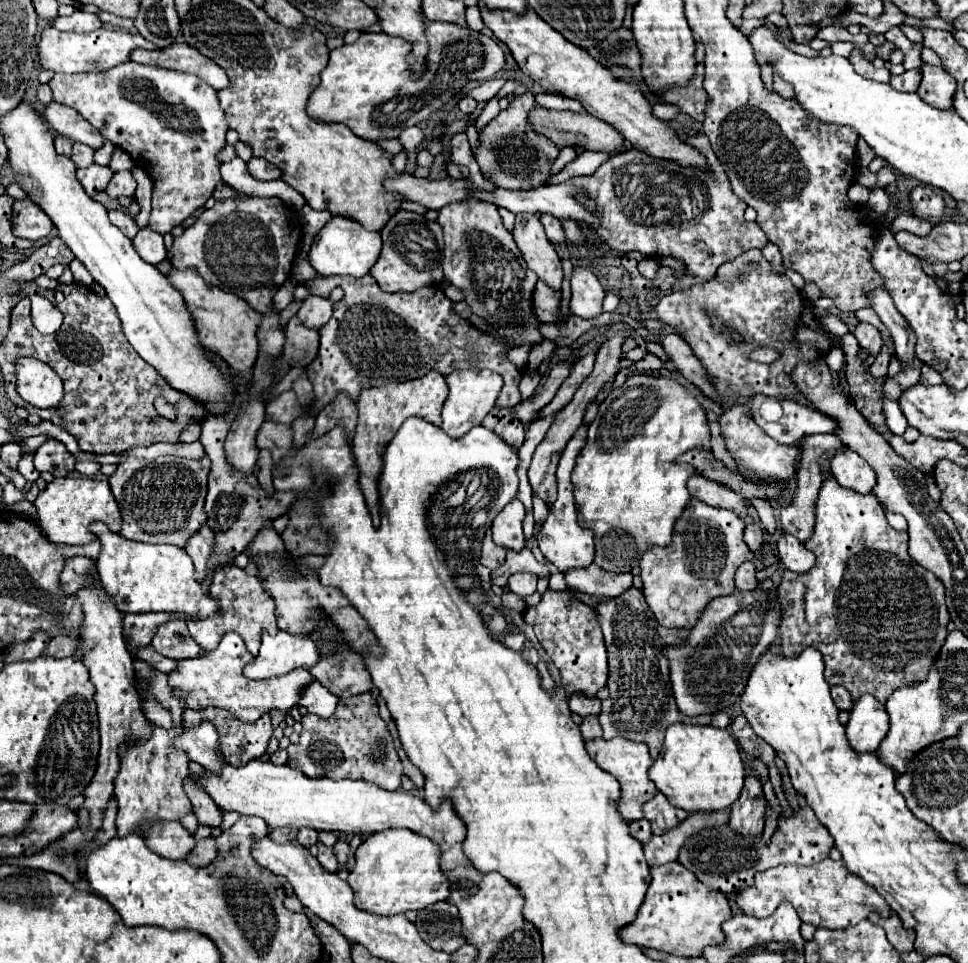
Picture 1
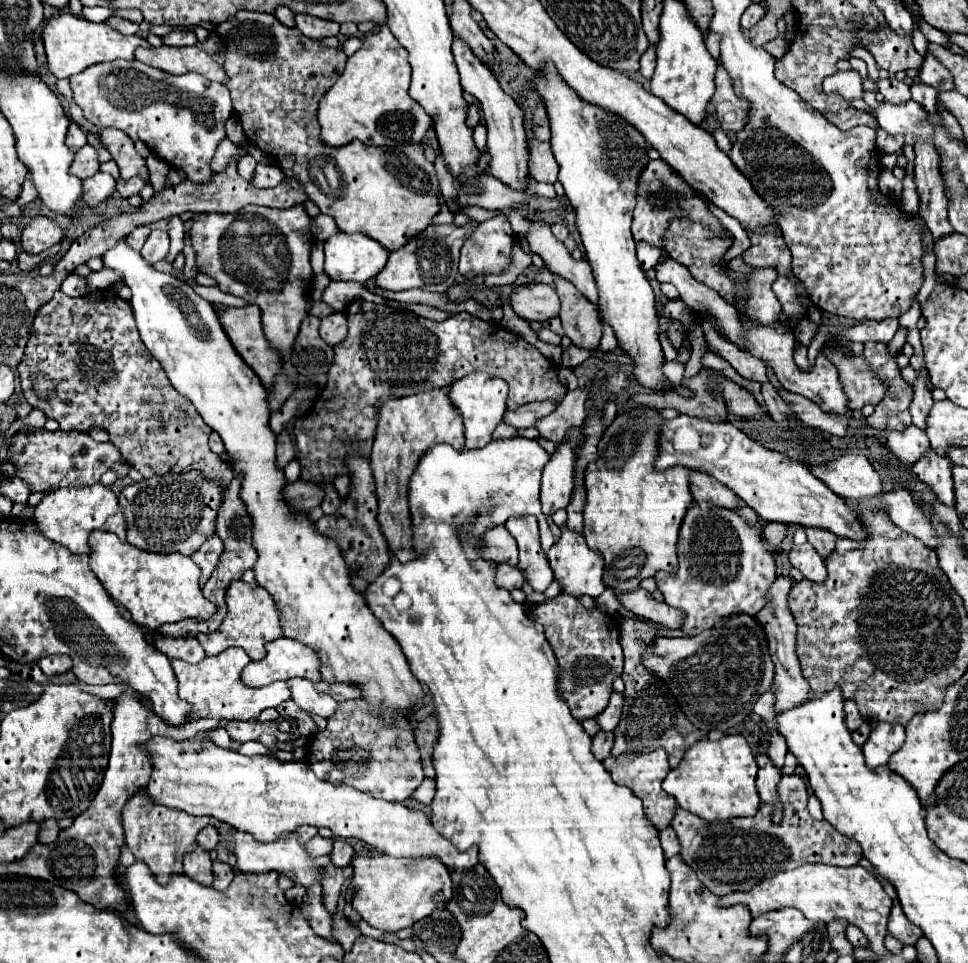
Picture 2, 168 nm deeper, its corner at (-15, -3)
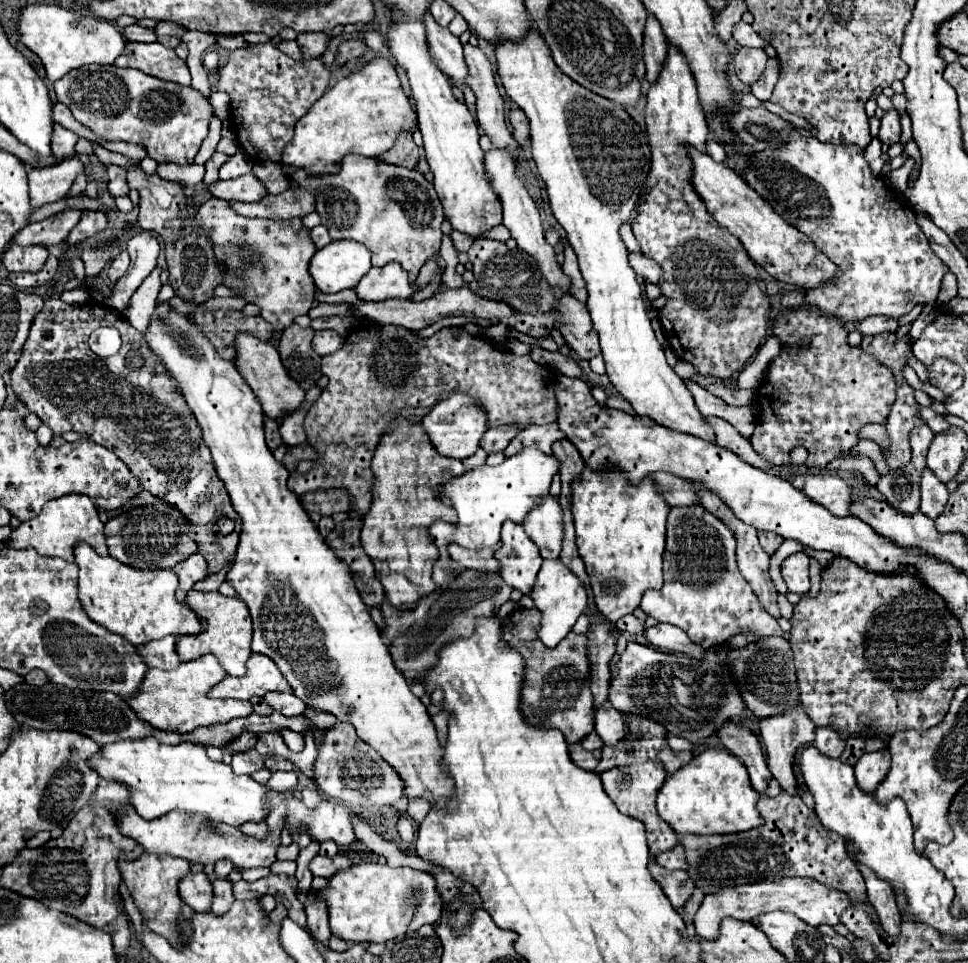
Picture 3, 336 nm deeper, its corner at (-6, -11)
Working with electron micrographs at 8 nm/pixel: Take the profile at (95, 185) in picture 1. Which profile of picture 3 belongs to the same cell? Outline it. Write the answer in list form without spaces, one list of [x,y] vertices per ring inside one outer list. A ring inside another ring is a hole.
[[[64,209],[40,223],[26,225],[18,237],[14,237],[14,243],[18,245],[58,245],[68,237],[68,233],[78,225],[82,217],[82,209]]]

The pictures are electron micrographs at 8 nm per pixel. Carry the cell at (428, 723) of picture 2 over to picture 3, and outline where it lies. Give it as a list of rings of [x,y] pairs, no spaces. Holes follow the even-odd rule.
[[[440,711],[438,715],[432,717],[434,721],[434,727],[436,727],[436,733],[438,733],[438,743],[444,745],[446,743],[446,713]]]

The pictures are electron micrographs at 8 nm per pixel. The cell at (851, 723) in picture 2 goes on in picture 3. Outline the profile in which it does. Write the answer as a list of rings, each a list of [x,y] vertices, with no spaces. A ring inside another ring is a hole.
[[[816,727],[816,739],[814,745],[824,753],[824,755],[834,755],[840,757],[846,741],[840,737],[840,733],[834,727]]]

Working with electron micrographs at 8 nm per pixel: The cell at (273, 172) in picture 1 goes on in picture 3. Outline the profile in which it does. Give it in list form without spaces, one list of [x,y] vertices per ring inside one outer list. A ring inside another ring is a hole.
[[[254,173],[230,181],[218,181],[214,187],[210,187],[210,193],[224,201],[248,201],[248,203],[268,195],[264,183]]]

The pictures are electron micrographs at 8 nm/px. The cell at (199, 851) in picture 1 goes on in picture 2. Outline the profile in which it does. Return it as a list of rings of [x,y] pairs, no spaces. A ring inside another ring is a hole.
[[[215,861],[213,863],[213,873],[215,873],[215,881],[213,881],[213,887],[217,891],[225,891],[229,887],[229,883],[233,881],[233,869],[225,863],[219,863]]]

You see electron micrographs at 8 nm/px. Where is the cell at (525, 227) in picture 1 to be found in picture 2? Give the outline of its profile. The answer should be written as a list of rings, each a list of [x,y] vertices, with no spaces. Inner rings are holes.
[[[557,275],[555,291],[561,299],[559,319],[563,321],[565,335],[571,339],[575,347],[597,349],[599,339],[603,335],[603,325],[597,307],[585,295],[581,295],[573,283],[567,283]]]

